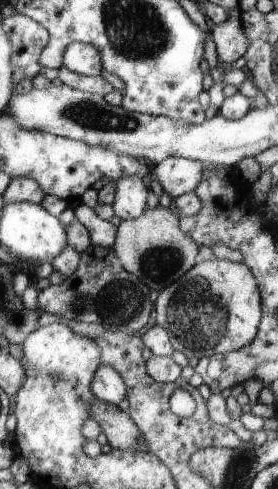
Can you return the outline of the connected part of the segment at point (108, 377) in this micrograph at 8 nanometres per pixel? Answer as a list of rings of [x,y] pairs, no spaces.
[[[101,364],[91,384],[94,396],[102,401],[126,407],[127,389],[121,375],[111,365]]]

